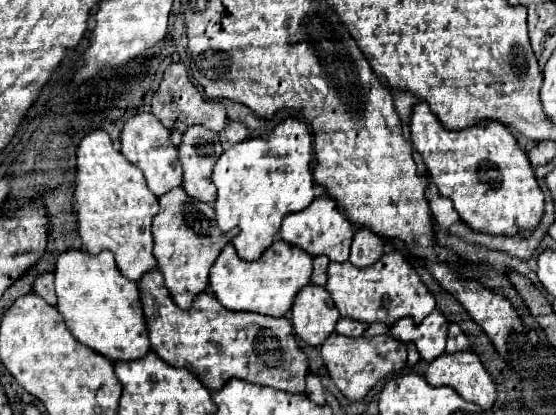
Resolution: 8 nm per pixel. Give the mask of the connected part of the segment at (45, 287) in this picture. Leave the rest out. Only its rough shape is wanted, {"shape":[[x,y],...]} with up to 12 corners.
{"shape":[[40,273],[34,281],[34,293],[56,305],[54,275]]}

